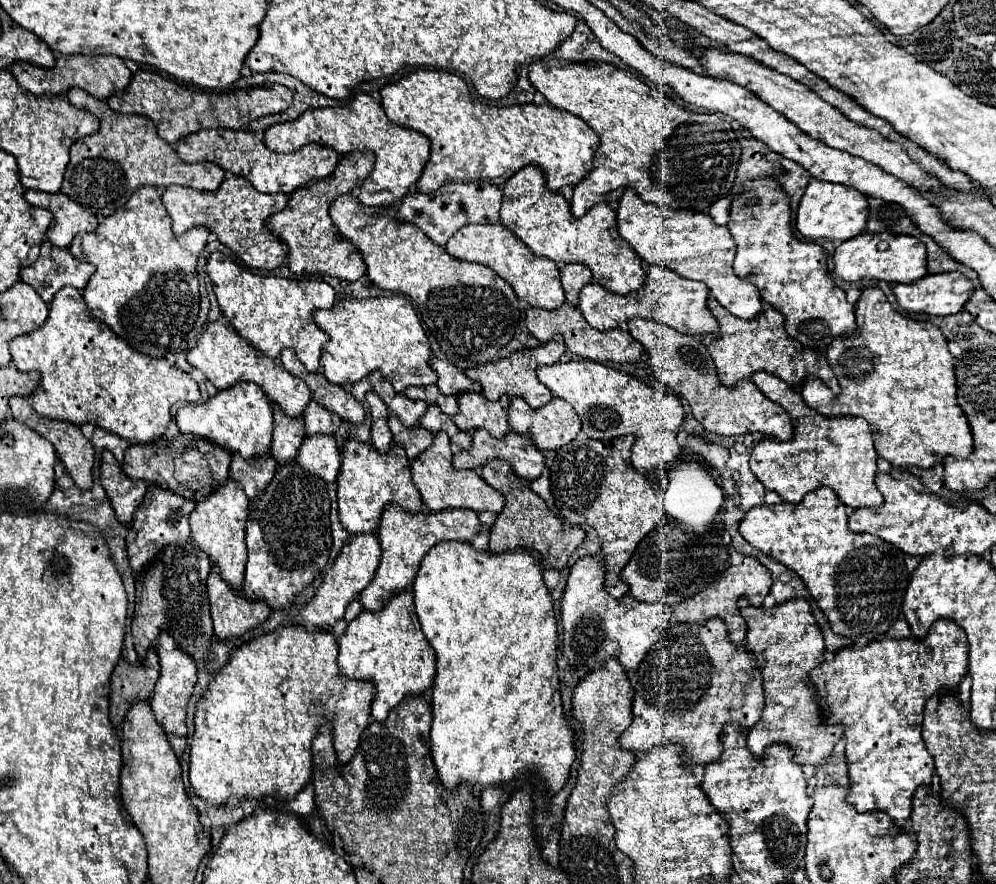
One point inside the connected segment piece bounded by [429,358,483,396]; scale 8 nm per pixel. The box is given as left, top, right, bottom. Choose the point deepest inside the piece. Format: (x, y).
(452, 381)

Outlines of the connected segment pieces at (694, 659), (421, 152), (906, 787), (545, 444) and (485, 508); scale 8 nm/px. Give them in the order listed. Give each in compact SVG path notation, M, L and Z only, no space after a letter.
M709 620L705 628L693 628L681 622L673 622L669 632L649 650L649 656L641 662L635 672L635 698L633 698L633 722L621 734L619 746L635 754L635 758L645 756L657 746L667 746L673 742L683 750L683 766L687 770L705 768L721 754L719 734L725 724L739 724L741 728L751 728L763 712L763 688L761 674L753 658L747 654L745 646L735 646L727 638L727 626L723 620Z
M357 94L349 106L307 110L297 120L275 124L265 130L265 146L273 152L279 154L297 152L307 144L329 146L341 156L347 156L357 150L373 152L375 168L371 176L365 180L365 186L359 188L357 196L357 200L363 206L373 206L373 208L389 208L397 204L407 194L407 190L417 184L431 154L429 140L423 134L407 128L403 130L401 126L393 124L385 116L383 106L375 102L369 94Z
M937 620L923 640L877 640L861 648L843 648L831 662L823 662L809 674L817 696L823 722L827 726L839 724L847 738L845 758L849 766L849 792L847 802L859 812L879 810L893 818L895 828L903 830L911 814L913 794L919 786L931 788L934 761L921 738L923 710L927 700L937 692L957 692L959 684L967 674L969 664L969 644L961 628L951 624L951 620Z
M513 398L511 406L509 406L509 426L513 432L517 434L529 434L529 438L533 438L533 446L537 450L559 450L561 446L569 444L581 430L579 424L579 416L573 410L571 404L567 404L565 400L551 400L549 404L545 404L539 410L531 410L529 404L521 398Z
M439 432L435 436L435 442L417 458L411 462L411 476L413 484L417 486L423 504L427 506L429 512L441 512L447 508L469 508L473 512L493 512L499 514L505 500L503 494L489 488L481 476L477 476L473 470L455 470L451 466L453 450L449 444L449 438L445 432Z

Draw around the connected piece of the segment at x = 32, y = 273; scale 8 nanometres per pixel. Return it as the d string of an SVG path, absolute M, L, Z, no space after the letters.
M47 240L41 244L39 258L21 270L21 280L35 288L43 302L51 302L55 292L63 286L83 290L91 280L95 268L91 264L75 260L69 250L57 248Z

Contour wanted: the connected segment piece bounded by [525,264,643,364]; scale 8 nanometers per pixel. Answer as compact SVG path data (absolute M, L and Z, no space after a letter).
M567 264L561 266L561 280L563 280L563 288L565 288L565 304L557 310L539 310L539 308L529 308L527 310L527 330L541 342L549 342L553 340L555 334L561 334L565 338L565 344L569 348L569 352L573 352L579 358L587 358L587 360L595 360L595 362L625 362L625 364L635 364L641 354L643 354L643 346L633 340L633 336L629 332L623 332L619 328L613 328L609 332L597 332L595 328L591 328L581 310L579 310L579 284L591 284L591 270L583 264Z

